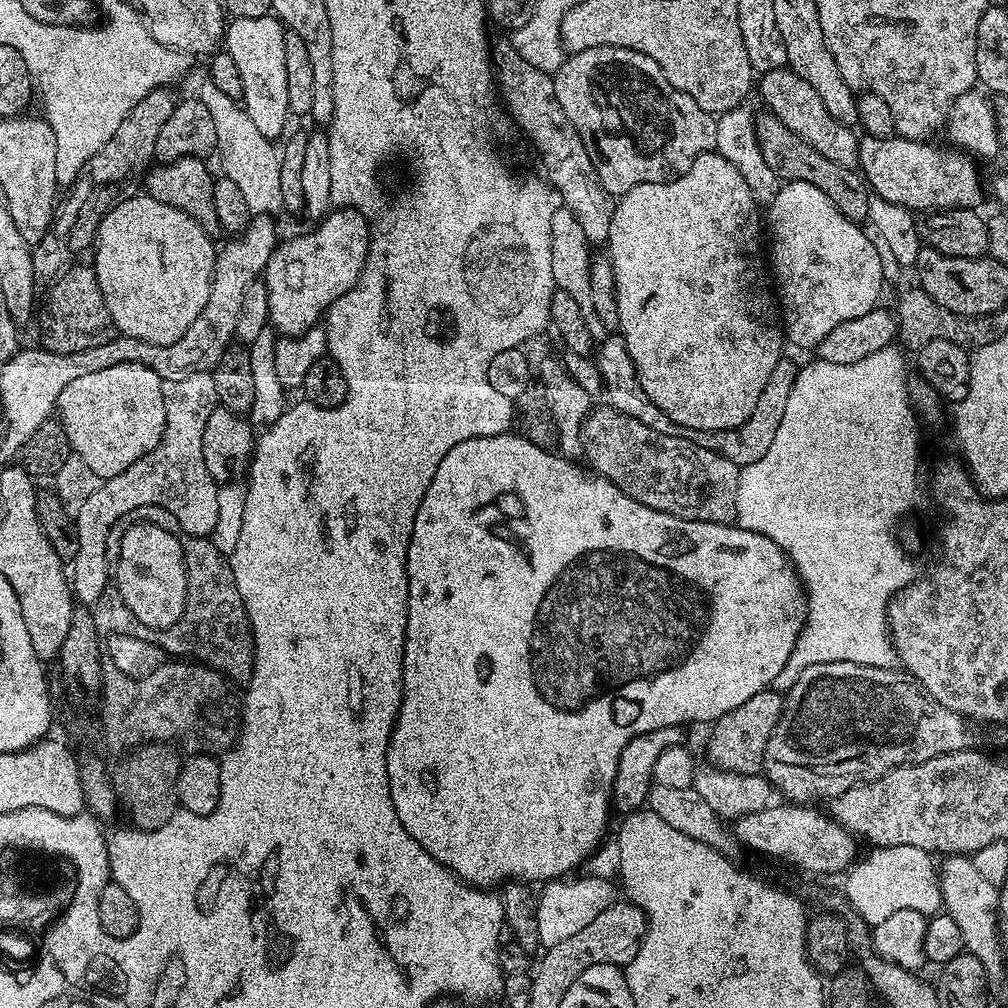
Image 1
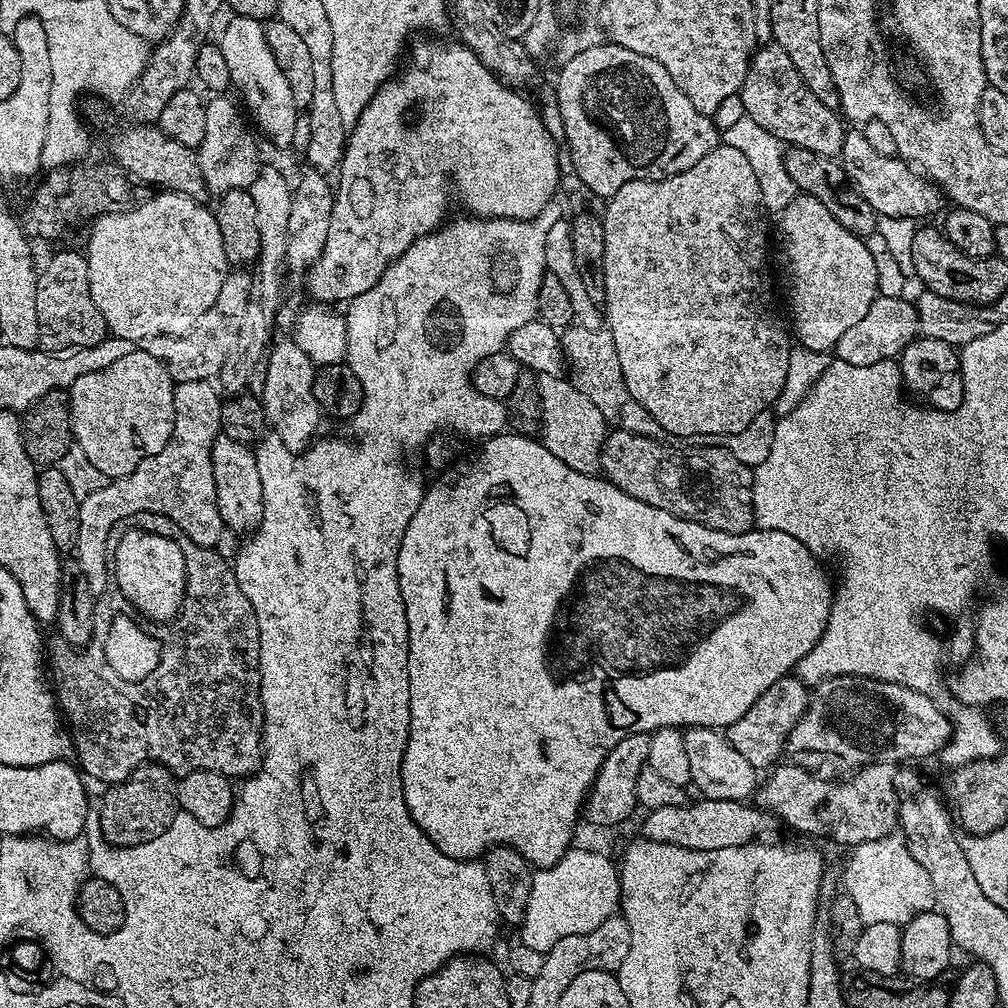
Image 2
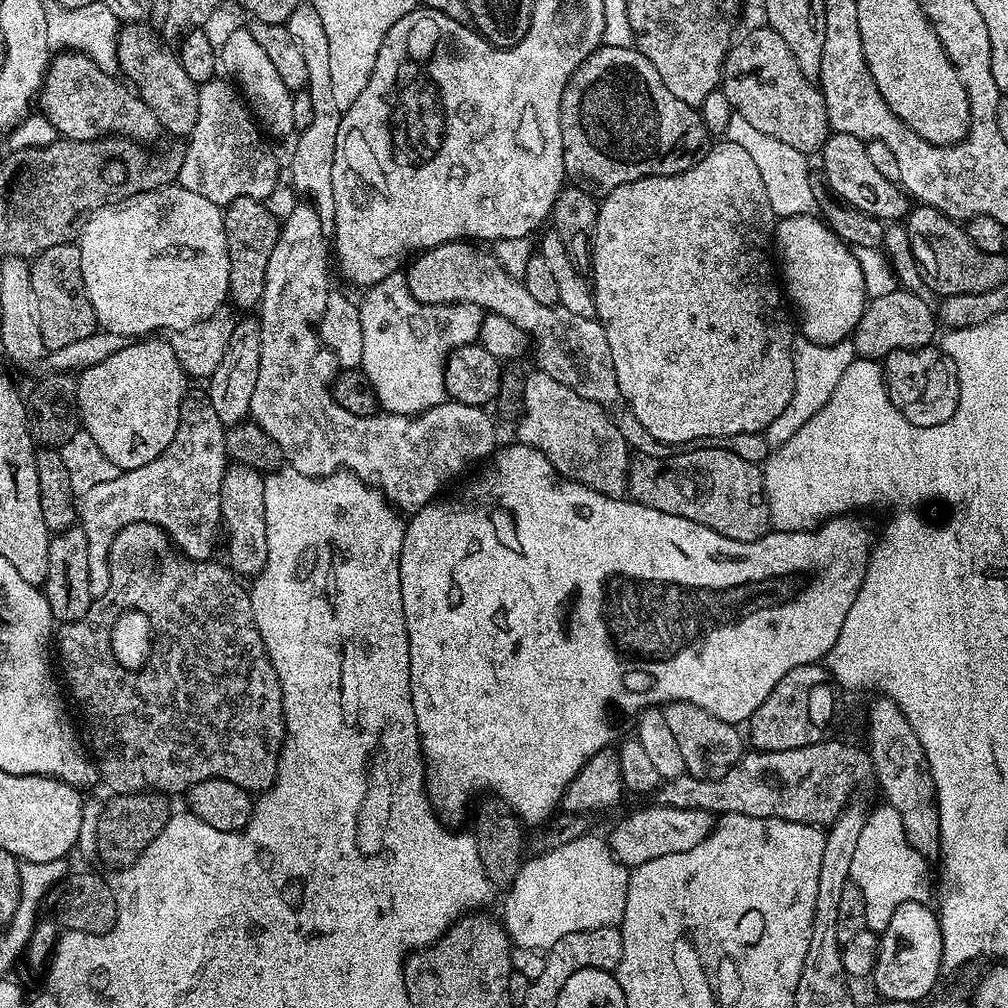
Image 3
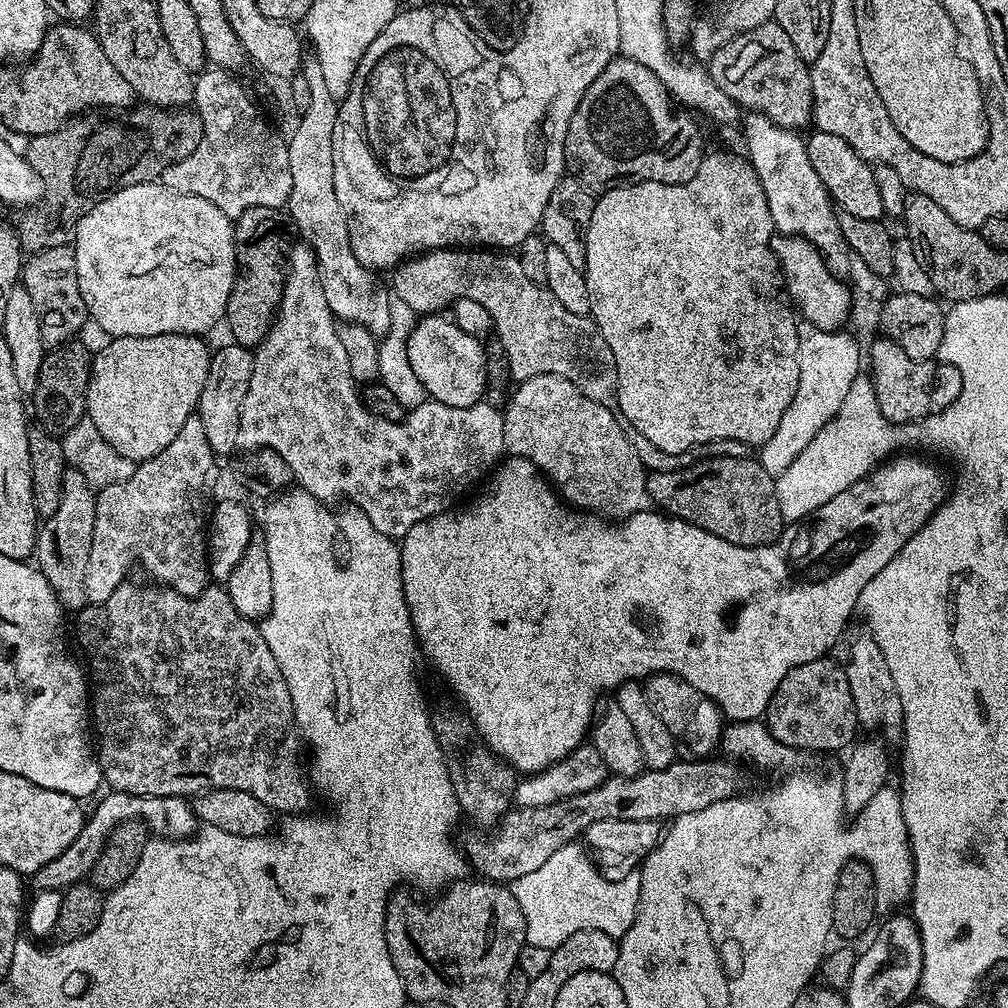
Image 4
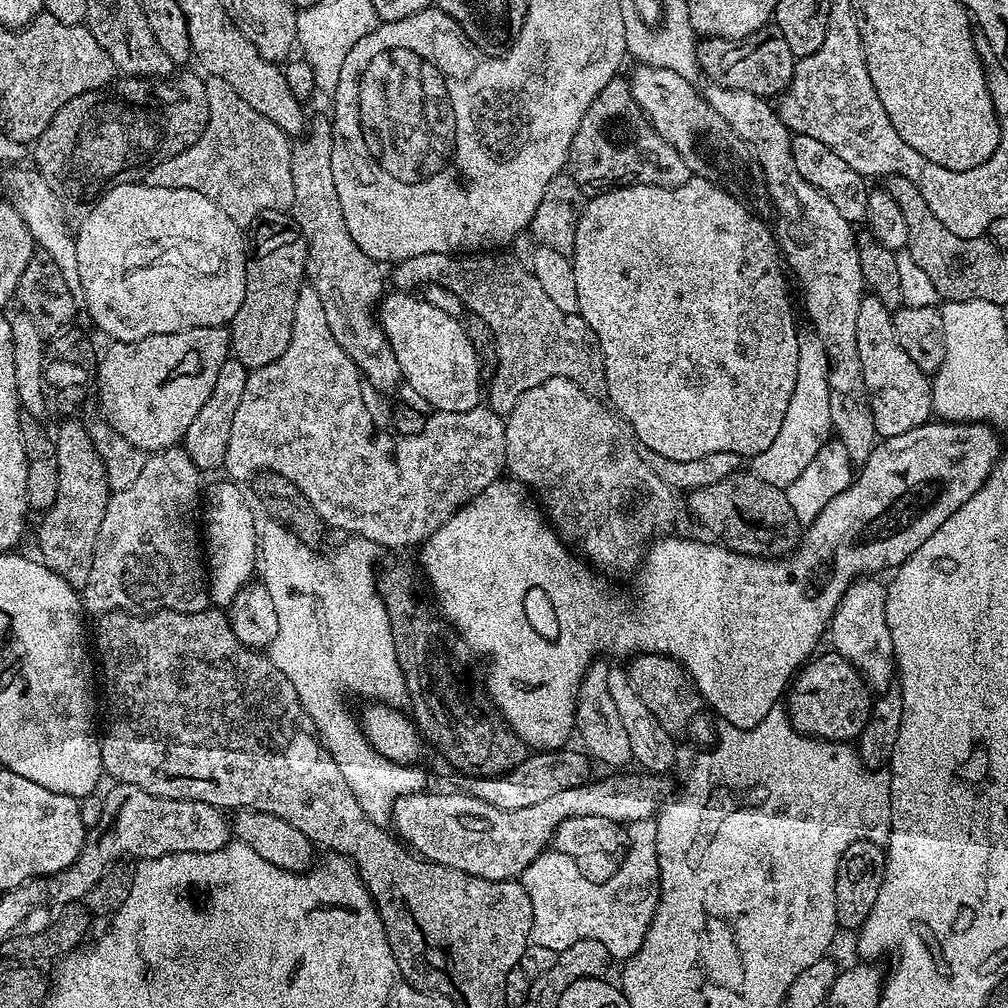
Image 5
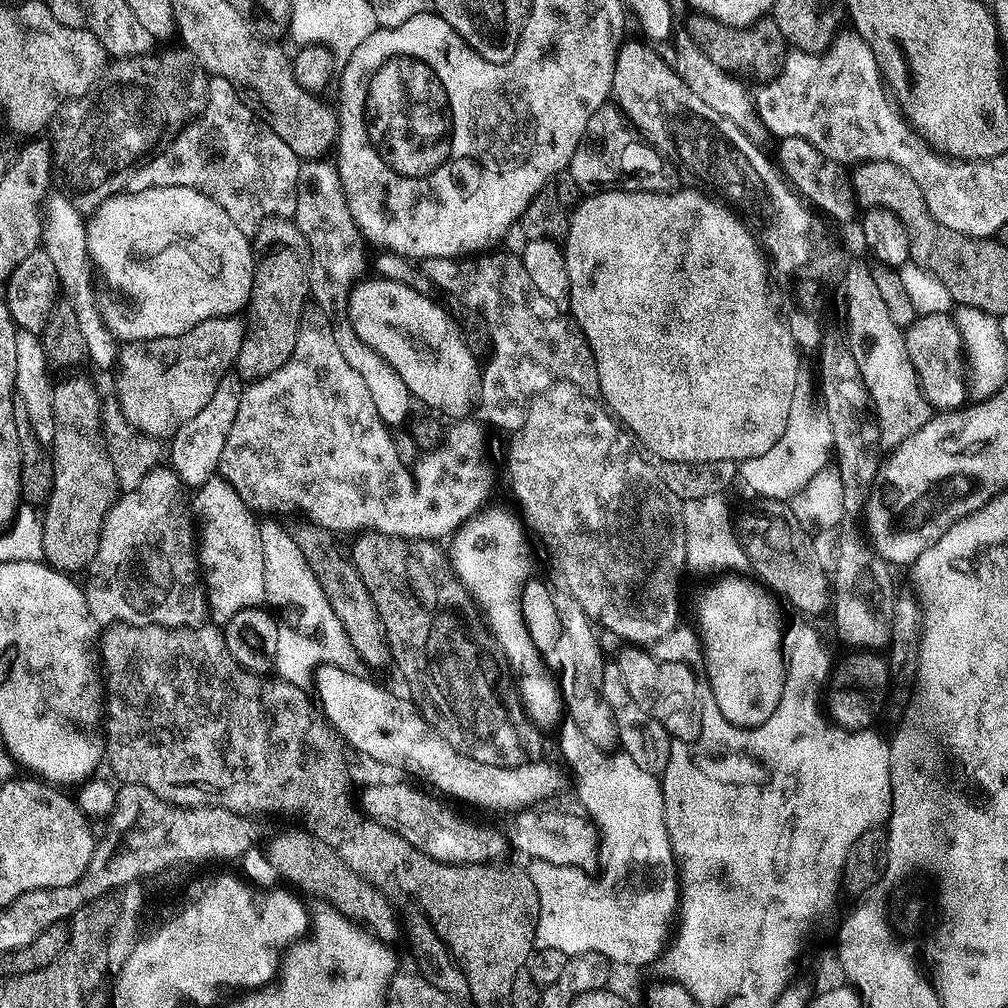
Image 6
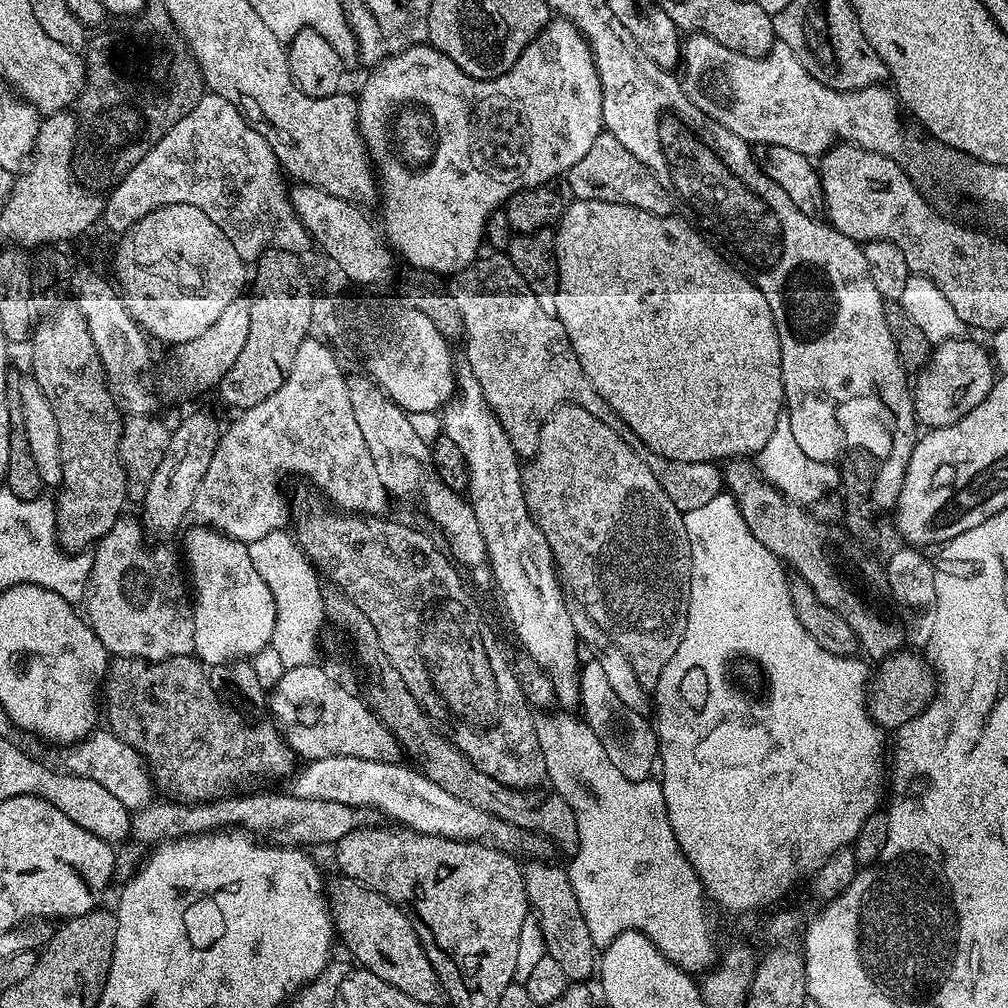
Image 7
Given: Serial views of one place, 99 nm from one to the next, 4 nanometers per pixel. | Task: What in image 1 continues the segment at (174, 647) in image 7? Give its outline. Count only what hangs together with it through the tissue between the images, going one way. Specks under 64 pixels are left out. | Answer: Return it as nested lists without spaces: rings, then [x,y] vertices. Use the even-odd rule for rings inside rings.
[[[195,372],[177,380],[166,380],[162,386],[162,398],[166,402],[168,419],[162,442],[158,442],[158,446],[154,446],[150,454],[138,458],[134,466],[126,466],[122,474],[114,474],[114,478],[103,481],[98,486],[98,491],[74,517],[78,530],[78,554],[70,562],[70,583],[72,595],[81,605],[95,606],[98,598],[102,598],[102,594],[110,586],[110,553],[106,546],[106,534],[110,526],[114,526],[114,522],[122,518],[122,514],[130,514],[130,510],[138,510],[138,506],[166,506],[166,510],[170,510],[170,514],[178,518],[178,526],[184,536],[211,537],[214,522],[218,522],[218,485],[212,479],[210,470],[206,470],[206,458],[202,458],[202,430],[206,430],[206,422],[218,406],[212,373]]]

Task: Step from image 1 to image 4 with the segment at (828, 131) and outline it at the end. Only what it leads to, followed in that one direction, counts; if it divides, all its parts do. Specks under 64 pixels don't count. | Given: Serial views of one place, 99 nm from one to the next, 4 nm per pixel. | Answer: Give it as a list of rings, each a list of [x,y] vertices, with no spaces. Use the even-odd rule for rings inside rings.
[[[769,22],[758,26],[754,30],[744,32],[740,36],[736,36],[733,40],[726,41],[722,47],[713,54],[711,60],[707,61],[706,71],[709,76],[714,78],[717,86],[730,97],[735,104],[739,105],[741,109],[748,112],[757,112],[758,114],[765,115],[770,122],[776,123],[780,127],[791,128],[795,130],[803,130],[804,127],[809,127],[812,119],[812,87],[810,86],[810,68],[809,65],[802,58],[798,58],[798,50],[794,50],[794,46],[790,46],[790,38],[786,34],[786,30],[782,30],[782,26],[778,26],[774,22]]]

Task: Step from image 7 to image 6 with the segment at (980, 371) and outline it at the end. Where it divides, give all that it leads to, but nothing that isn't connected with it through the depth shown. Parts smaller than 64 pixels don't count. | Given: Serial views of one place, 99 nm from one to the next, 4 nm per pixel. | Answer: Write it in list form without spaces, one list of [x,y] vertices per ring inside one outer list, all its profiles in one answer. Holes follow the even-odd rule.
[[[948,314],[917,315],[916,321],[905,331],[904,341],[910,354],[910,362],[914,362],[922,394],[932,409],[951,410],[965,407],[964,395],[968,392],[964,385],[966,351],[955,319]]]

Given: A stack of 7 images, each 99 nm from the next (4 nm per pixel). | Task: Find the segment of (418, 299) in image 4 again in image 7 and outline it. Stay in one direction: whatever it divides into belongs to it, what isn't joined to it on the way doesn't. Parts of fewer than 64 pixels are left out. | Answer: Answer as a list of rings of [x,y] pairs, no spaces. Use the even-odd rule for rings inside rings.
[[[488,254],[477,259],[475,264],[455,273],[446,289],[453,296],[461,312],[463,335],[468,340],[468,360],[466,367],[478,378],[482,394],[492,407],[493,414],[506,430],[516,455],[530,458],[536,453],[540,428],[544,419],[562,404],[575,402],[593,410],[601,407],[602,401],[589,387],[586,374],[572,349],[570,338],[562,322],[549,309],[538,302],[538,298],[528,289],[524,279],[516,273],[516,267],[507,254]]]

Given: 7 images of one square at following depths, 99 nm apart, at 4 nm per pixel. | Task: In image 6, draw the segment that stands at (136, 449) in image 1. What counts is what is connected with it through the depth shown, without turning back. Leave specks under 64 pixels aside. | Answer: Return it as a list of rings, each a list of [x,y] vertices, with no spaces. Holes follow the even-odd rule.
[[[239,315],[219,316],[198,322],[186,334],[127,341],[118,352],[114,392],[128,421],[148,436],[171,438],[210,402],[216,387],[225,383],[224,375],[233,371],[238,350],[242,350],[245,327]]]

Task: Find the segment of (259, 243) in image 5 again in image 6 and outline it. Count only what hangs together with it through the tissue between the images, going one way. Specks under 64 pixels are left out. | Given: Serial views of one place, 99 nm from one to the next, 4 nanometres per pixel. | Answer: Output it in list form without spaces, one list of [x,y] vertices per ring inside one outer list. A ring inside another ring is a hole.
[[[291,219],[264,220],[256,227],[251,242],[257,262],[246,309],[242,350],[238,350],[234,365],[235,375],[240,375],[244,382],[274,374],[274,370],[278,370],[278,366],[285,364],[290,354],[294,354],[300,316],[310,300],[307,242]]]

